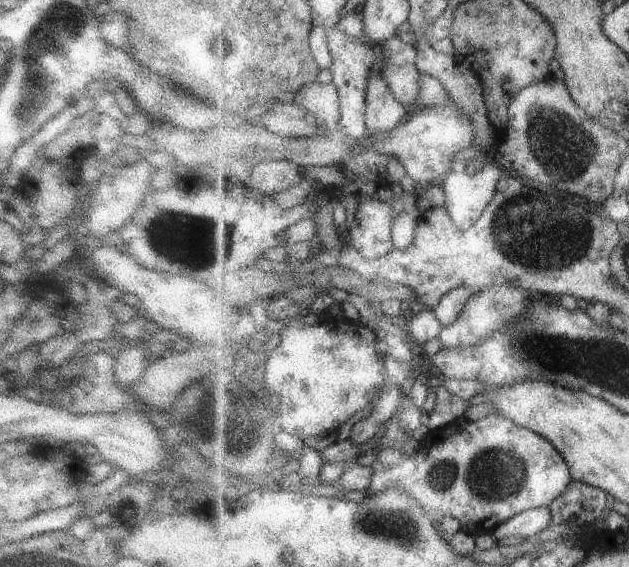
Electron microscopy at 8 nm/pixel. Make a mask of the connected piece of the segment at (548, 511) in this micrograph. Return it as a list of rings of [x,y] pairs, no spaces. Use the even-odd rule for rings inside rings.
[[[551,506],[534,508],[505,521],[492,532],[492,536],[496,540],[508,539],[508,537],[527,539],[548,529],[553,523],[554,511]]]

